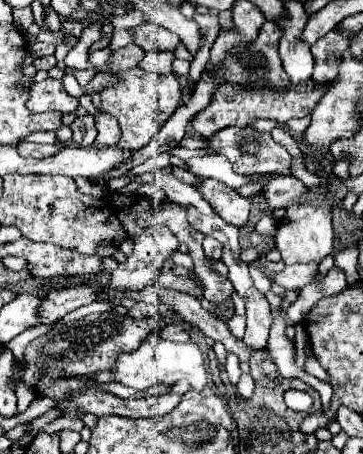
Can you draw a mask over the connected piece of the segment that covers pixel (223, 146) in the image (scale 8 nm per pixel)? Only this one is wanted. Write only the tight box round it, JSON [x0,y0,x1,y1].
[208,128,292,174]

